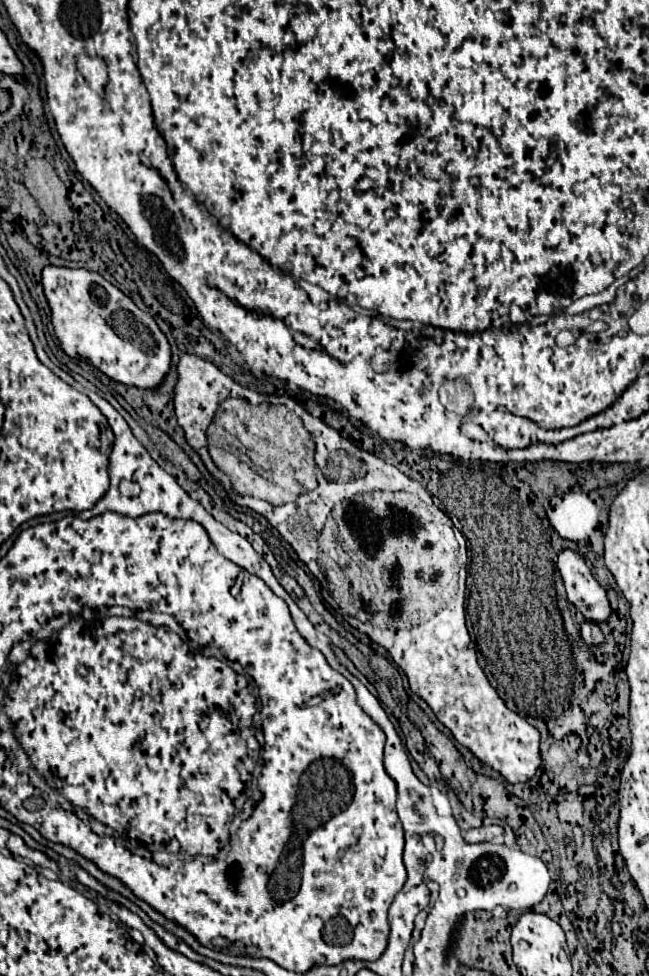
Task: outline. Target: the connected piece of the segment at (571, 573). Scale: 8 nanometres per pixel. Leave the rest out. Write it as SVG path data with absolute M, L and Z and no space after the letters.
M563 549L557 555L557 569L563 577L569 601L581 611L585 619L603 623L611 613L609 599L601 585L595 581L585 559L571 549Z

